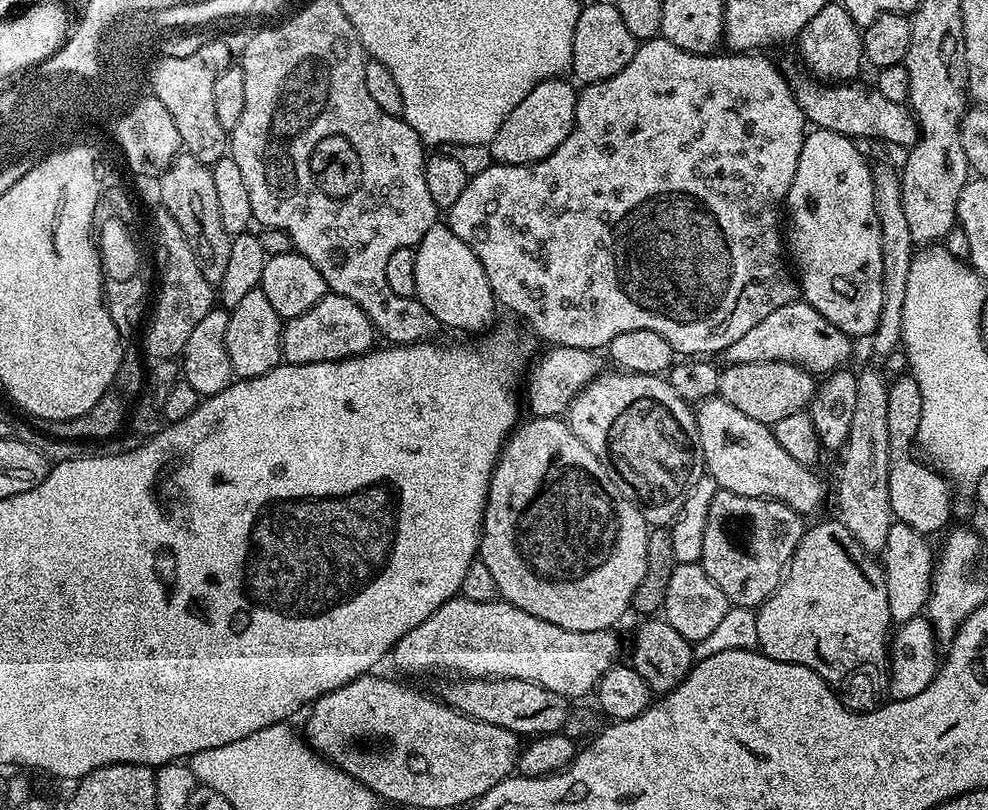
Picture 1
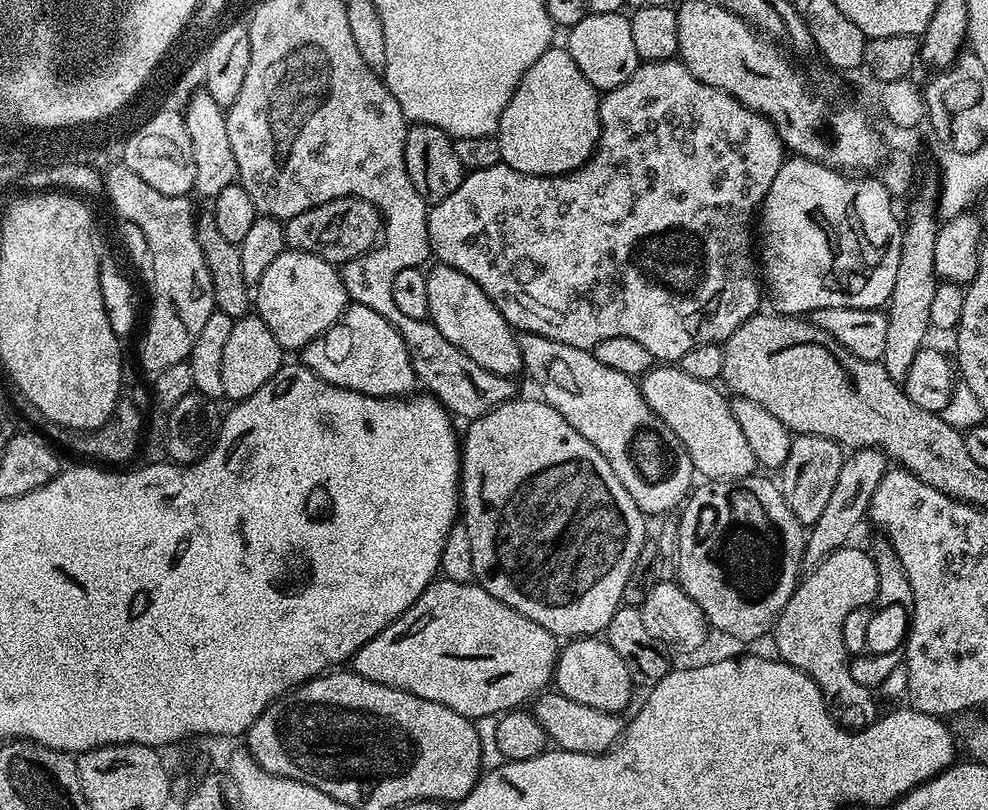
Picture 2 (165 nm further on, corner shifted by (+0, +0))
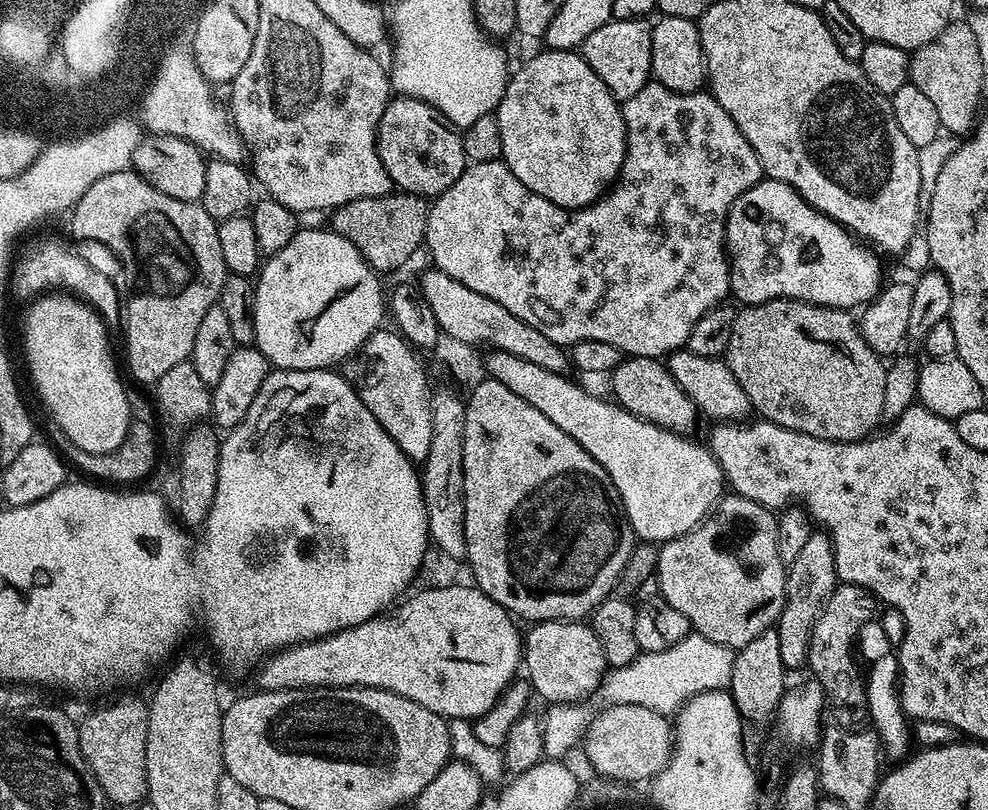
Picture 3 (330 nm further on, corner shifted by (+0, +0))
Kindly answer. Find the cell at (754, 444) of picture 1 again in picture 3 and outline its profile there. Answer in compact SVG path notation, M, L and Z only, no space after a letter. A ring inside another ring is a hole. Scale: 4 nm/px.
M628 356L621 359L620 364L612 371L611 380L611 395L615 403L630 414L671 432L691 433L688 431L695 426L696 416L698 417L696 403L685 394L682 386L678 386L678 382L674 382L663 359L654 356Z

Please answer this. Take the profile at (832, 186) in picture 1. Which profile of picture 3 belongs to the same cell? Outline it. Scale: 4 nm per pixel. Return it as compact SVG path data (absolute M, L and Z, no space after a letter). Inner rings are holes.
M762 178L736 199L724 224L724 246L729 258L728 287L744 306L771 300L805 300L827 308L856 310L875 300L882 288L881 257L854 238L848 229L810 206L798 190L781 180Z

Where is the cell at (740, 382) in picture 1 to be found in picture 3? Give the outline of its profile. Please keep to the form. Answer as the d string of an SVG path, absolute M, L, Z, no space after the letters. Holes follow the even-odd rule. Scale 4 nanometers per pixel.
M771 300L765 304L750 304L741 307L736 314L734 334L730 334L726 359L734 378L738 378L738 386L742 386L742 390L746 390L746 398L750 398L755 415L774 422L786 430L810 434L814 438L823 440L850 442L851 440L865 439L875 429L872 427L878 422L881 423L884 415L884 399L886 398L886 364L877 352L870 350L870 346L862 338L857 321L851 311L842 308L827 308L805 300Z

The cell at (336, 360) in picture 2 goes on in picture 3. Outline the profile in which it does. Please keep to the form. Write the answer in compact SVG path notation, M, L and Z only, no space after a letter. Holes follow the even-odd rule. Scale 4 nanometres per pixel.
M381 330L342 365L342 375L352 383L366 410L378 418L386 434L394 438L396 445L413 462L422 462L430 454L430 438L434 435L434 422L430 414L433 389L428 388L428 376L419 358L399 332Z

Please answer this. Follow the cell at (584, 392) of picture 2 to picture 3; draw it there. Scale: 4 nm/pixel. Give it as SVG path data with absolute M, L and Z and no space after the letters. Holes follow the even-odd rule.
M431 270L418 280L421 294L434 310L434 318L438 318L441 332L450 338L458 338L473 346L489 344L489 349L497 352L513 352L518 358L526 358L526 362L534 362L534 366L542 366L551 372L567 373L570 368L570 356L561 345L550 342L542 330L534 330L522 318L514 318L506 306L498 306L494 298L486 298L486 294L478 294L478 290L470 290L470 286L462 286L450 274L439 270Z

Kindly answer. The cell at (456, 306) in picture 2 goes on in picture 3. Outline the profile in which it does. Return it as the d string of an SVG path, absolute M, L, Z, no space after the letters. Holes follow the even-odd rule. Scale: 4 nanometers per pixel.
M489 351L486 356L486 372L491 379L514 390L514 394L526 398L526 402L530 402L534 410L546 414L546 418L550 418L550 422L554 422L558 430L566 430L566 434L570 434L570 438L574 438L574 442L578 442L578 446L582 446L586 454L590 454L590 458L598 462L598 466L607 470L618 490L624 513L632 527L632 535L637 541L659 546L666 540L686 534L691 528L697 528L716 507L720 497L725 495L724 471L703 443L695 444L688 440L692 438L685 438L679 432L671 432L646 422L611 399L603 400L602 397L587 392L582 385L567 380L567 375L534 366L534 362L526 362L526 358L518 358L513 352Z

